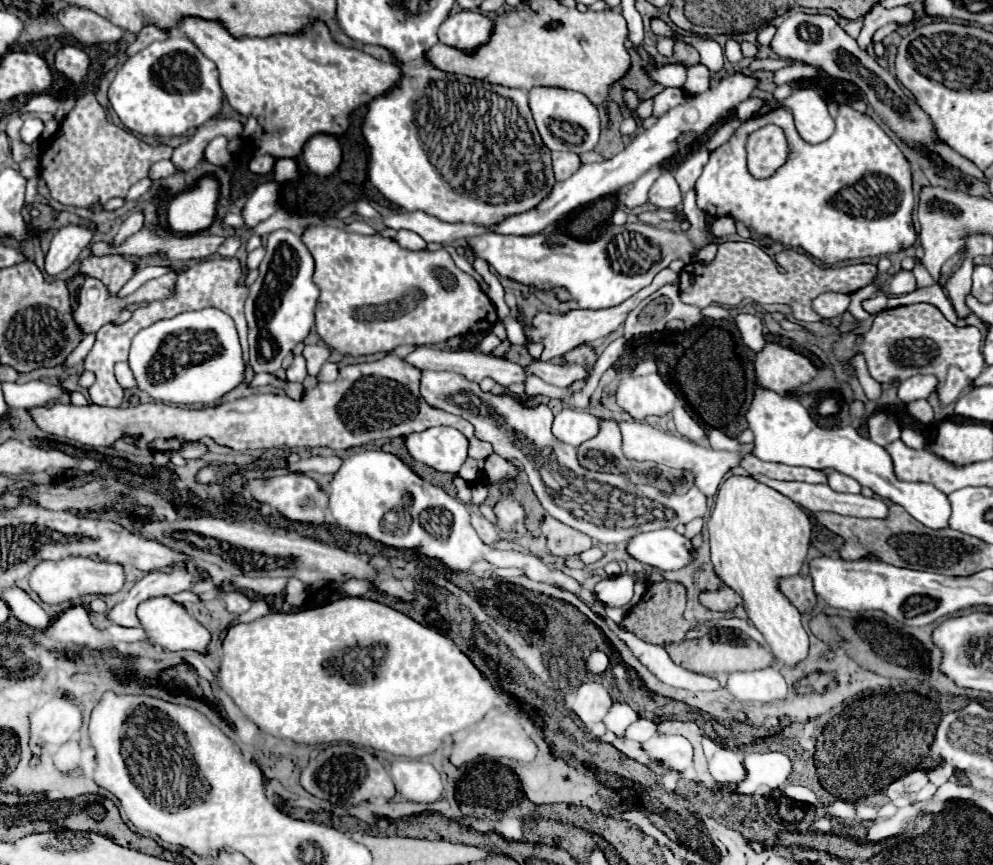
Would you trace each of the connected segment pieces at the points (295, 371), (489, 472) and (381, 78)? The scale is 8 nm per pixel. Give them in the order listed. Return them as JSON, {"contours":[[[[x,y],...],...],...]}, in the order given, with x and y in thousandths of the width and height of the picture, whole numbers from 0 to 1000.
{"contours":[[[[297,412],[297,416],[295,416],[293,423],[289,425],[289,439],[293,439],[293,442],[305,442],[307,435],[309,435],[307,414],[305,414],[305,412]]],[[[496,525],[492,532],[488,532],[488,550],[492,557],[505,557],[505,555],[519,555],[521,553],[521,541],[511,534],[509,529]]],[[[186,18],[178,25],[178,35],[188,42],[210,69],[217,72],[221,81],[221,97],[231,120],[245,134],[259,134],[261,143],[267,148],[265,160],[259,164],[259,178],[273,178],[275,183],[299,180],[303,178],[305,166],[315,155],[345,155],[351,146],[353,127],[366,123],[372,111],[388,106],[388,102],[392,102],[392,97],[400,92],[400,79],[396,79],[394,72],[384,72],[366,58],[337,49],[327,25],[315,23],[305,32],[307,35],[299,39],[277,39],[269,44],[237,44],[221,23]]]]}

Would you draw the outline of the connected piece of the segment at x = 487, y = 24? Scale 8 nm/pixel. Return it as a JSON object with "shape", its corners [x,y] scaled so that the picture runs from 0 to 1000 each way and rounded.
{"shape":[[[464,12],[452,18],[442,32],[442,49],[456,53],[468,62],[478,62],[492,49],[496,39],[496,23],[484,14]]]}

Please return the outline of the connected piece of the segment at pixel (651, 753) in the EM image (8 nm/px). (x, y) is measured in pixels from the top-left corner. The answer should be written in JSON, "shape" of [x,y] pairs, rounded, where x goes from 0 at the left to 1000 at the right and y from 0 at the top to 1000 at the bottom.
{"shape":[[[662,849],[656,855],[648,858],[652,879],[668,881],[670,886],[688,892],[698,883],[698,862],[688,851],[670,851]]]}

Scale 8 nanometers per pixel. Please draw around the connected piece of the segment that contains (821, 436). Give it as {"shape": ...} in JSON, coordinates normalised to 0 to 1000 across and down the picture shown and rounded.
{"shape":[[[764,442],[758,444],[758,465],[752,472],[750,483],[754,488],[754,495],[760,502],[760,509],[758,509],[760,520],[758,523],[760,523],[762,529],[774,532],[774,534],[789,534],[789,536],[795,536],[795,539],[815,539],[815,541],[827,541],[827,543],[841,541],[841,543],[861,553],[867,562],[875,562],[889,578],[895,578],[899,583],[907,583],[927,606],[932,606],[936,610],[954,610],[954,603],[956,603],[956,578],[954,578],[954,573],[950,569],[946,569],[944,564],[940,564],[940,560],[905,555],[901,550],[899,532],[897,532],[895,523],[889,516],[881,513],[879,509],[869,506],[861,495],[857,495],[857,492],[853,492],[853,495],[829,495],[819,486],[819,481],[815,479],[815,474],[807,465],[793,460],[793,458],[787,458],[778,451],[772,451]]]}

